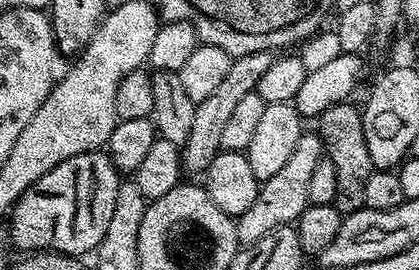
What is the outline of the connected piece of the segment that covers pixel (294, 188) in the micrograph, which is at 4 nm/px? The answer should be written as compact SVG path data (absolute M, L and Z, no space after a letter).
M315 132L302 133L299 144L295 144L295 152L291 152L287 164L283 164L283 168L279 168L279 172L275 172L271 180L258 185L255 204L251 204L251 208L247 208L247 212L243 212L235 220L237 240L242 247L255 245L259 240L263 240L263 236L267 236L267 232L275 232L275 228L293 226L296 223L297 217L310 206L307 187L321 157L323 151L319 135Z

